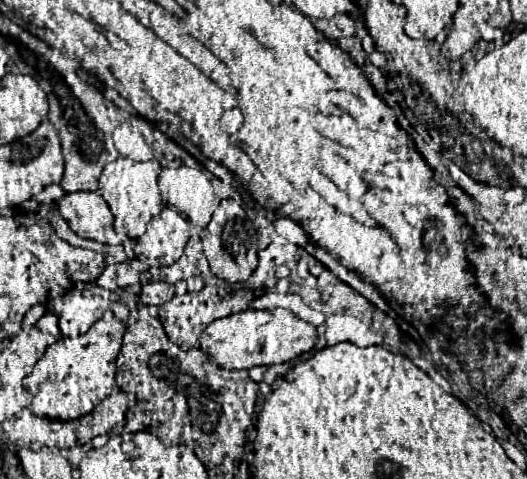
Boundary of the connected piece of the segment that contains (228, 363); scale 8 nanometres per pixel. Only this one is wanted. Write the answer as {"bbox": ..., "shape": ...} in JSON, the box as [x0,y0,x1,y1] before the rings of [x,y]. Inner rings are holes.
{"bbox":[199,309,317,369],"shape":[[[245,309],[209,323],[203,333],[199,347],[219,367],[225,369],[249,369],[253,365],[271,365],[295,360],[301,354],[311,351],[317,338],[316,328],[305,323],[289,309]]]}

